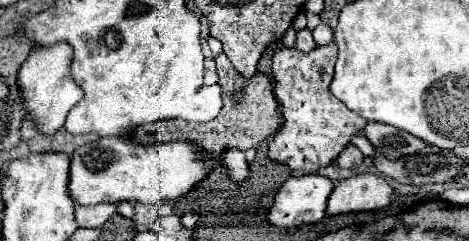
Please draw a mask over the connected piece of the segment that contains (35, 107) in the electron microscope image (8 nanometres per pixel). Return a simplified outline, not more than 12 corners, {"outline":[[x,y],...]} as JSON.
{"outline":[[72,47],[34,49],[20,67],[26,119],[44,137],[82,99]]}

